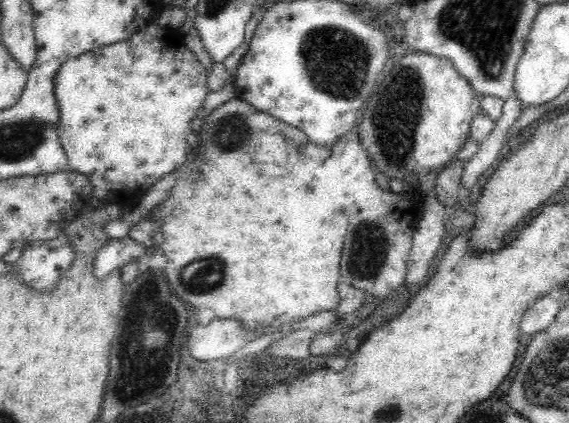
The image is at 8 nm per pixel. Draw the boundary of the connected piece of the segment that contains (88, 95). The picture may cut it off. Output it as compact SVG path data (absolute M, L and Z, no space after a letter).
M155 22L125 40L101 46L66 60L54 77L59 112L57 137L67 157L69 171L89 177L92 194L106 204L127 210L172 170L185 166L189 124L197 118L208 94L208 72L185 42L179 28Z

